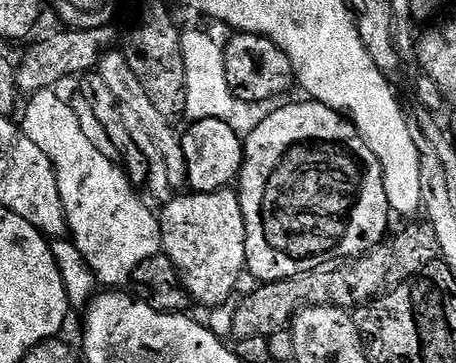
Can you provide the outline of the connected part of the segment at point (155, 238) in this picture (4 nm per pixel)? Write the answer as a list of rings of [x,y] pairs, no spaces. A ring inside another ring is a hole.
[[[40,89],[38,93],[28,98],[29,106],[25,109],[23,128],[27,139],[43,151],[51,159],[53,168],[57,170],[57,186],[59,195],[63,199],[63,211],[69,224],[68,236],[79,247],[83,259],[87,259],[93,268],[93,274],[98,282],[105,287],[117,287],[120,281],[128,282],[133,276],[135,267],[143,263],[143,259],[151,259],[155,254],[162,252],[161,248],[161,222],[156,212],[152,213],[141,202],[138,190],[126,175],[124,168],[116,160],[109,160],[95,149],[91,140],[83,135],[82,128],[76,125],[77,119],[72,111],[70,102],[61,98],[53,89]],[[72,126],[73,144],[63,129]]]

